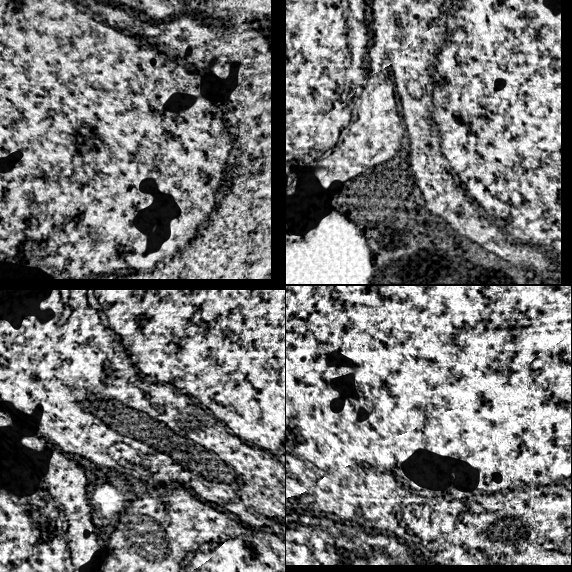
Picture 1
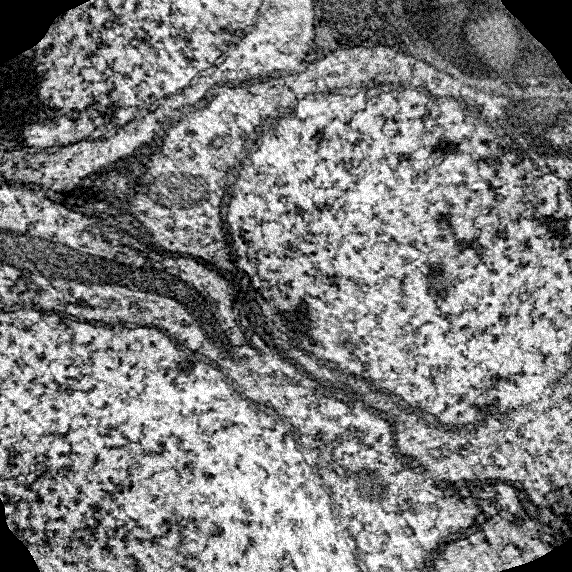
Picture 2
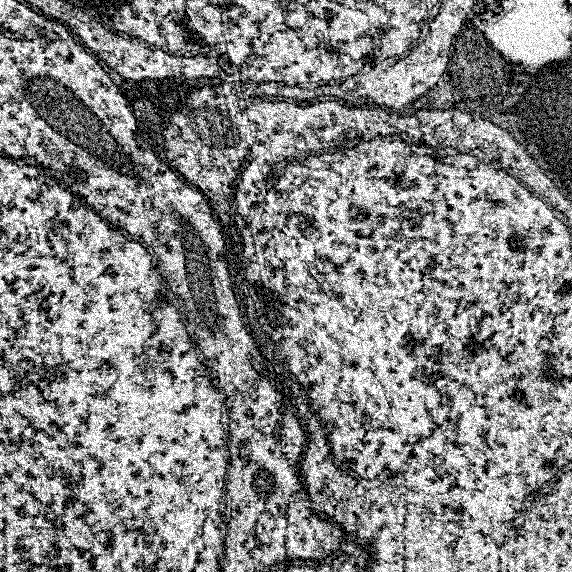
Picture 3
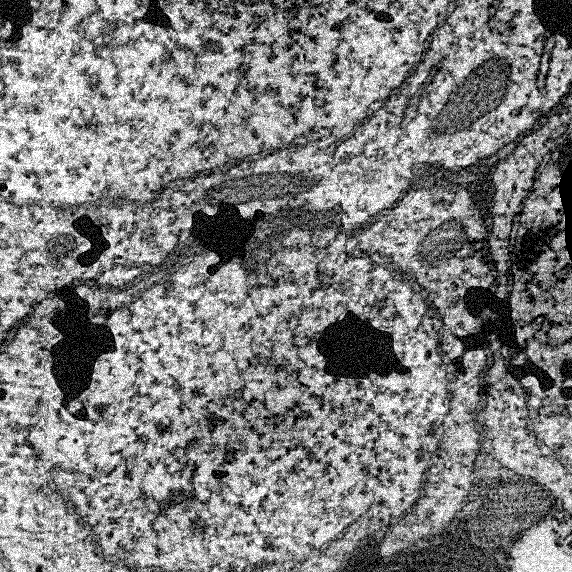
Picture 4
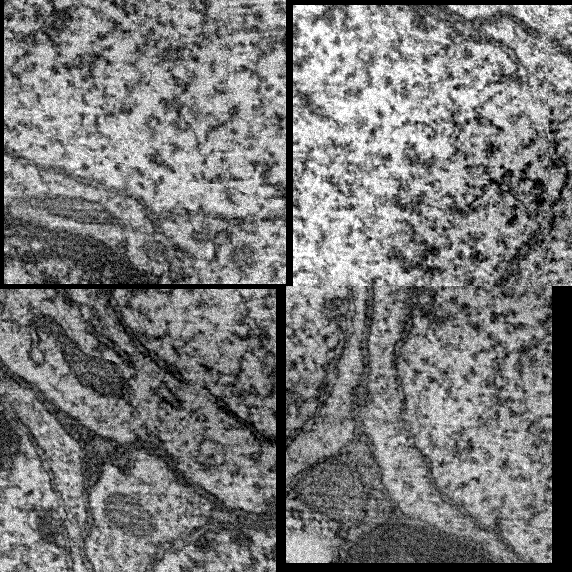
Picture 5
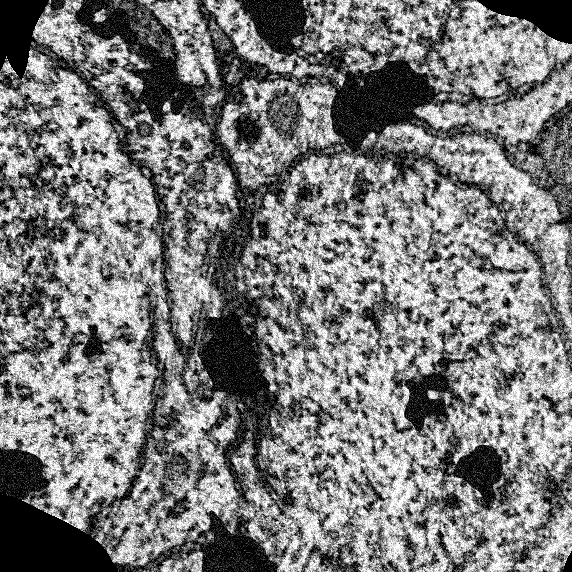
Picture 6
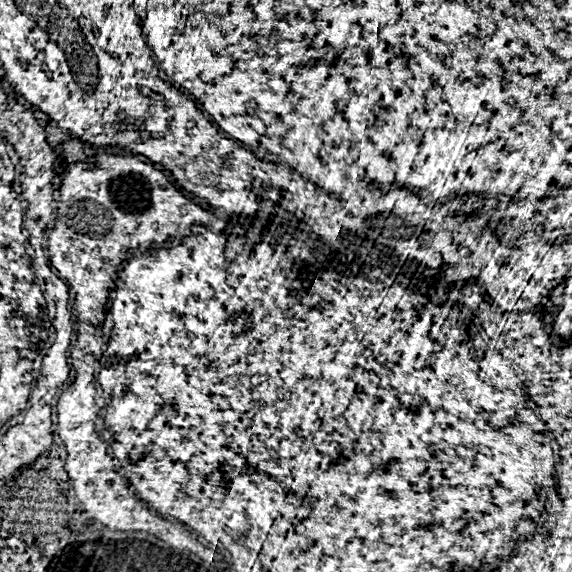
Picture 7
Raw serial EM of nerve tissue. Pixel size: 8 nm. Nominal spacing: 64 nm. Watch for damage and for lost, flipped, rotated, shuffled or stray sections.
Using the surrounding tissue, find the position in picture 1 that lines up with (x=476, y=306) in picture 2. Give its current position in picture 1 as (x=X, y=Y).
(x=127, y=151)

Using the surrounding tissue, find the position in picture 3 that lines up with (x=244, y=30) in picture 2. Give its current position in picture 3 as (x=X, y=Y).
(x=387, y=64)

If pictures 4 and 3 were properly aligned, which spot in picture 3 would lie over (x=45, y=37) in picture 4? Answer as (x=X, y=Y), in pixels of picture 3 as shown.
(x=73, y=533)

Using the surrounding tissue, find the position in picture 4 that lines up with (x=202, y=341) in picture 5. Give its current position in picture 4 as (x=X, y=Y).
(x=344, y=72)

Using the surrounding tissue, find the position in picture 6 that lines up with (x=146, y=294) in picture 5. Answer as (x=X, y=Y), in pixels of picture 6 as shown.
(x=58, y=100)

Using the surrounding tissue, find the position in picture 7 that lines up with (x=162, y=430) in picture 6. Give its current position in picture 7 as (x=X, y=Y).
(x=483, y=214)

